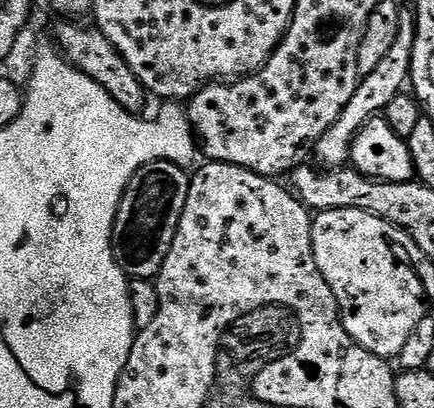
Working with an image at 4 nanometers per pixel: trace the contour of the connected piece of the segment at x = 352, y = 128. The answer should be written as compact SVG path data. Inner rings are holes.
M403 20L398 26L396 41L392 43L392 48L388 48L384 60L380 60L380 64L376 64L376 68L372 68L372 72L368 72L359 81L356 92L352 92L352 100L348 100L348 104L340 108L340 116L336 116L336 124L332 124L332 128L328 128L328 132L324 132L324 136L320 136L320 140L314 144L312 154L313 157L318 157L316 162L319 167L327 170L345 167L349 163L350 149L360 128L364 128L369 118L379 117L388 108L390 101L396 95L403 93L405 86L402 85L407 85L410 77L415 33L416 26L413 21Z

